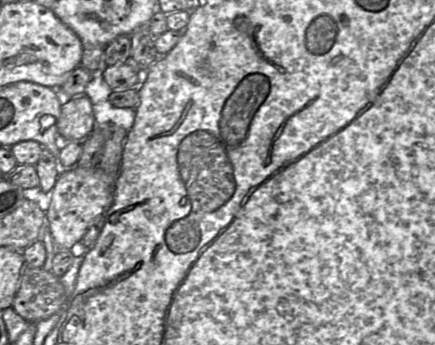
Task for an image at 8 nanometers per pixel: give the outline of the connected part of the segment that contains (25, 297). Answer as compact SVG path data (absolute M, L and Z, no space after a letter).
M24 266L13 309L31 324L45 320L65 307L67 296L58 276L43 267Z

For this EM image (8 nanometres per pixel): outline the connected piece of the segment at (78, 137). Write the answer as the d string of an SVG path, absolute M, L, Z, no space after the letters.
M85 93L62 99L58 132L65 142L83 141L94 128L93 104Z

